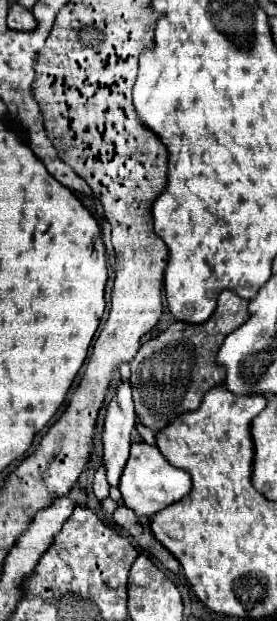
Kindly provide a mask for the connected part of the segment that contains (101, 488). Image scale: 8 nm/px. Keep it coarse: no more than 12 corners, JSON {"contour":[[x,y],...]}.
{"contour":[[98,466],[94,474],[94,494],[98,500],[108,496],[106,468]]}

